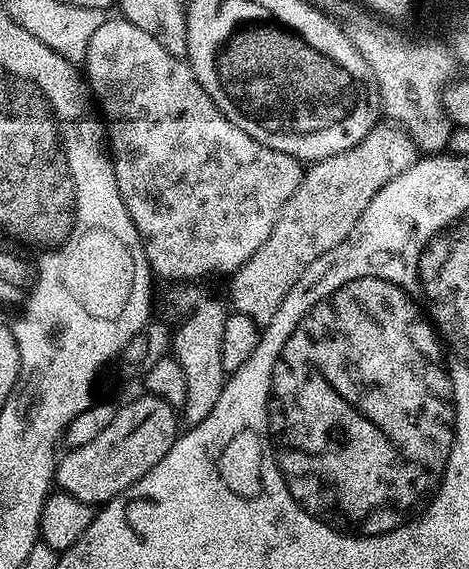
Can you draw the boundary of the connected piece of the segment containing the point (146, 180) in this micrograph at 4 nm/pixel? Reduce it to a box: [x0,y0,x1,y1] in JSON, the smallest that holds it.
[83,16,303,282]

